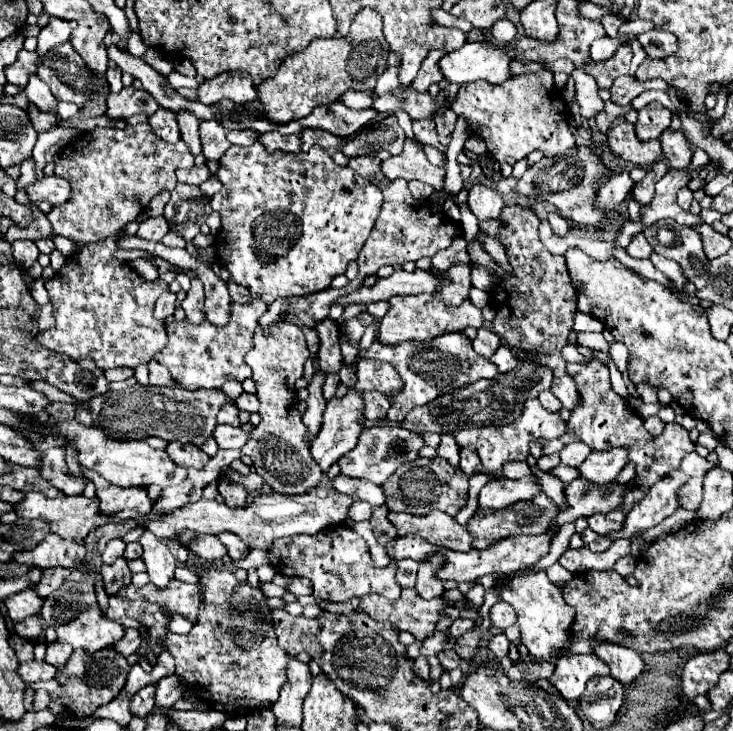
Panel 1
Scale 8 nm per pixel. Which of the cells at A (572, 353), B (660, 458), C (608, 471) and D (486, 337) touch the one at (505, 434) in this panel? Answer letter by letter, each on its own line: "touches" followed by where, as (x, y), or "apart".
A: apart
B: touches (566, 429)
C: apart
D: apart

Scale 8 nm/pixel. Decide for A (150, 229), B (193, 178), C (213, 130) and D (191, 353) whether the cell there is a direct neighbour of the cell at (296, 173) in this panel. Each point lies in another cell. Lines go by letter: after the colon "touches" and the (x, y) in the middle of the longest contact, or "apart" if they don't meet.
A: touches (166, 221)
B: touches (188, 184)
C: touches (223, 153)
D: touches (252, 302)

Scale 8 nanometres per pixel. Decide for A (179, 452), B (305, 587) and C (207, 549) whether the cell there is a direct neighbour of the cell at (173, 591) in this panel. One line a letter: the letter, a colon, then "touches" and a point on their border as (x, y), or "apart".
A: apart
B: apart
C: apart

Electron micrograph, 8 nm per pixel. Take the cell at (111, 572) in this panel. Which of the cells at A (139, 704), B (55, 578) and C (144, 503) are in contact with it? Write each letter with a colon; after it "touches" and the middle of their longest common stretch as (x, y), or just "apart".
A: apart
B: apart
C: apart

